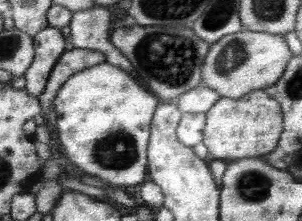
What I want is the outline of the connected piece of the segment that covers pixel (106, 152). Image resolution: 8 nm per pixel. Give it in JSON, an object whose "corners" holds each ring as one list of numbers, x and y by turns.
{"corners":[[101,63,73,74,56,92,55,114,57,127,52,130,60,151,81,171,98,176,113,186,133,186,145,180,147,170,147,142,150,142,149,126,155,118,157,98,143,90,131,73,114,64]]}

